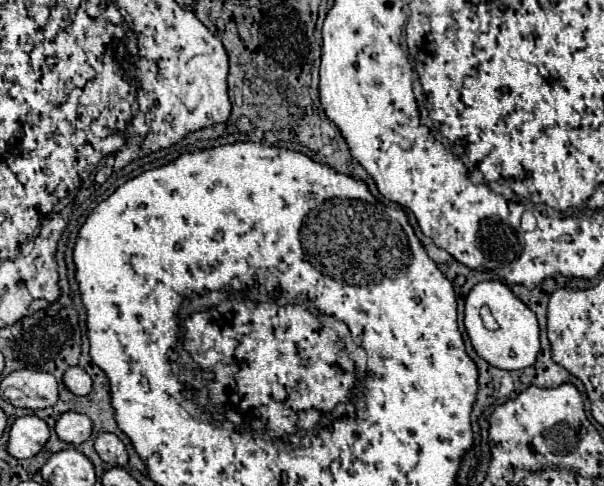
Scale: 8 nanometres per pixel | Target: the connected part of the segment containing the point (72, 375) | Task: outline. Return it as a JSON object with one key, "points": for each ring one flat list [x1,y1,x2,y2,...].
{"points":[[72,366,64,372,64,386,76,396,86,396,92,390,92,380,82,368]]}

